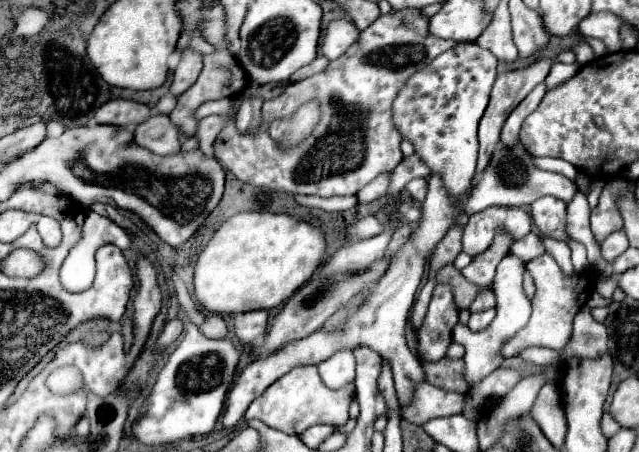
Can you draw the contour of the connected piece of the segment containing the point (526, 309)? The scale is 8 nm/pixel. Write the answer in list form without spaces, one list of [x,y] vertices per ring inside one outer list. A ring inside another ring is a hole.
[[[507,255],[501,259],[501,263],[497,265],[497,275],[493,281],[493,293],[497,299],[497,317],[491,321],[491,325],[483,331],[471,331],[467,325],[457,323],[457,327],[453,327],[453,341],[461,343],[465,347],[465,379],[475,385],[479,383],[483,377],[487,377],[491,371],[495,371],[503,357],[499,355],[501,345],[511,339],[527,321],[531,315],[531,303],[521,287],[521,279],[523,279],[523,271],[525,265],[523,261],[519,261],[515,255]]]

